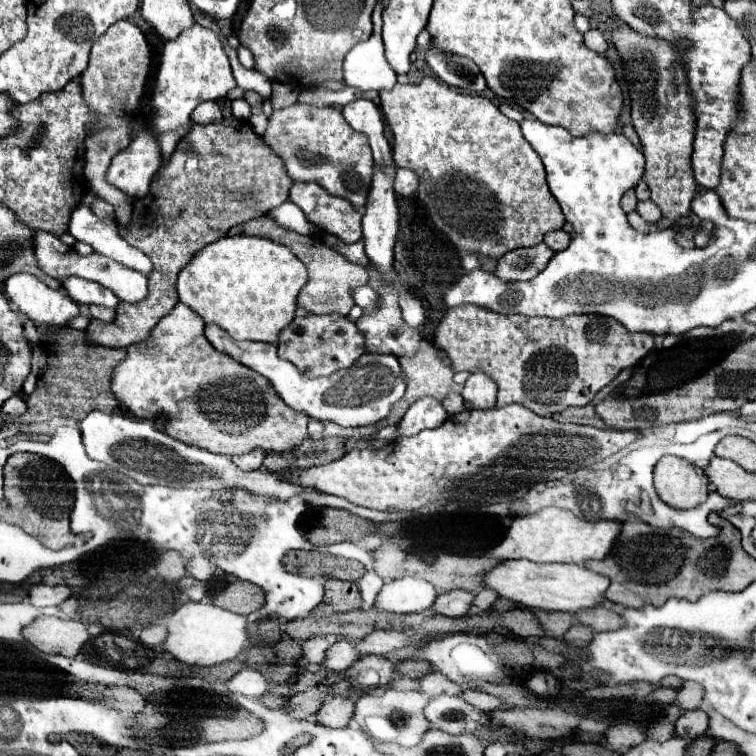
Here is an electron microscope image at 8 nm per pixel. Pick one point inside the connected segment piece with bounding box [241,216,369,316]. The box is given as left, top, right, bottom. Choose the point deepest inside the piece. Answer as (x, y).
(332, 278)

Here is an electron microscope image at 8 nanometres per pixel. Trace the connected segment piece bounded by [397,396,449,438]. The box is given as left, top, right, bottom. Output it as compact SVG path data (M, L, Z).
M425 396L425 398L417 400L407 410L407 414L401 418L399 430L397 430L397 438L415 436L425 428L437 428L447 420L447 416L449 414L445 412L445 408L441 406L439 400L435 400L431 396Z

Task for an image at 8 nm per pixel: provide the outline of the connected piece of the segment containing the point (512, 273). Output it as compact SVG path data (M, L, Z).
M543 242L537 244L535 248L517 248L513 252L507 252L499 264L495 274L501 280L529 280L533 276L537 276L547 262L553 258L553 250L549 250L549 246L545 246Z

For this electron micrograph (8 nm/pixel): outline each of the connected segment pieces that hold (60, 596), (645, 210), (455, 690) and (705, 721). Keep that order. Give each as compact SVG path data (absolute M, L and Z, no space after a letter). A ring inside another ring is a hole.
M37 584L37 586L31 586L27 600L33 606L59 606L69 596L71 596L71 588L69 586L45 586L45 584Z
M647 200L647 202L639 202L637 204L637 212L639 212L639 216L645 220L645 222L649 222L649 224L657 224L663 216L661 216L661 210L657 208L657 204L653 204L651 200Z
M431 672L431 674L423 676L421 678L421 690L429 696L439 696L439 694L453 694L453 696L457 694L457 696L461 696L461 692L463 692L455 682L451 682L441 672Z
M695 708L695 710L689 710L685 712L677 722L675 722L675 732L679 736L689 736L689 738L697 738L697 736L703 736L709 728L709 716Z

